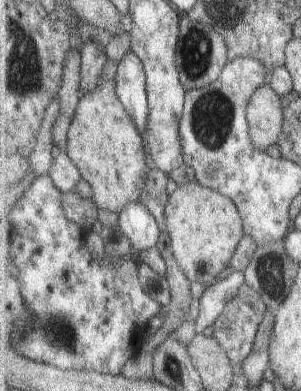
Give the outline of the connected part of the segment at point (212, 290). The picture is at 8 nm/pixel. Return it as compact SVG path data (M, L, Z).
M236 270L230 276L210 285L200 298L200 315L197 332L215 326L216 321L226 312L228 305L241 293L247 282L245 271Z

